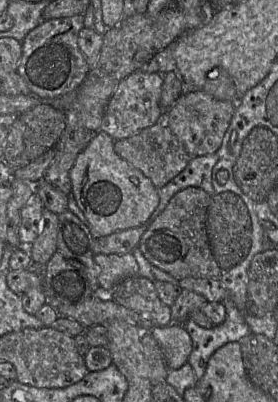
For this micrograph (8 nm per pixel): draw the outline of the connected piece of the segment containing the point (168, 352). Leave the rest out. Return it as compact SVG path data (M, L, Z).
M172 323L166 327L153 327L149 333L160 345L169 370L187 363L192 340L184 325Z

